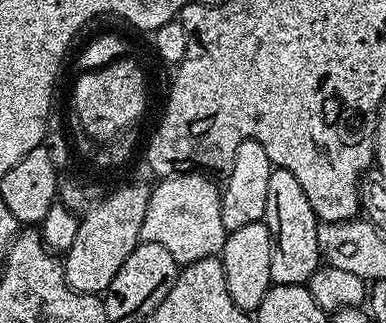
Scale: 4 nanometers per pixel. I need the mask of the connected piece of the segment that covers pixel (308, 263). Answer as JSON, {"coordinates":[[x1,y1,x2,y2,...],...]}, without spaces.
{"coordinates":[[273,167,266,188,266,209,264,224,272,234,272,256,270,257,270,277,273,284,304,285,314,272,322,266,322,248,318,241,320,223,314,209,310,209,310,200,294,173,281,167]]}

